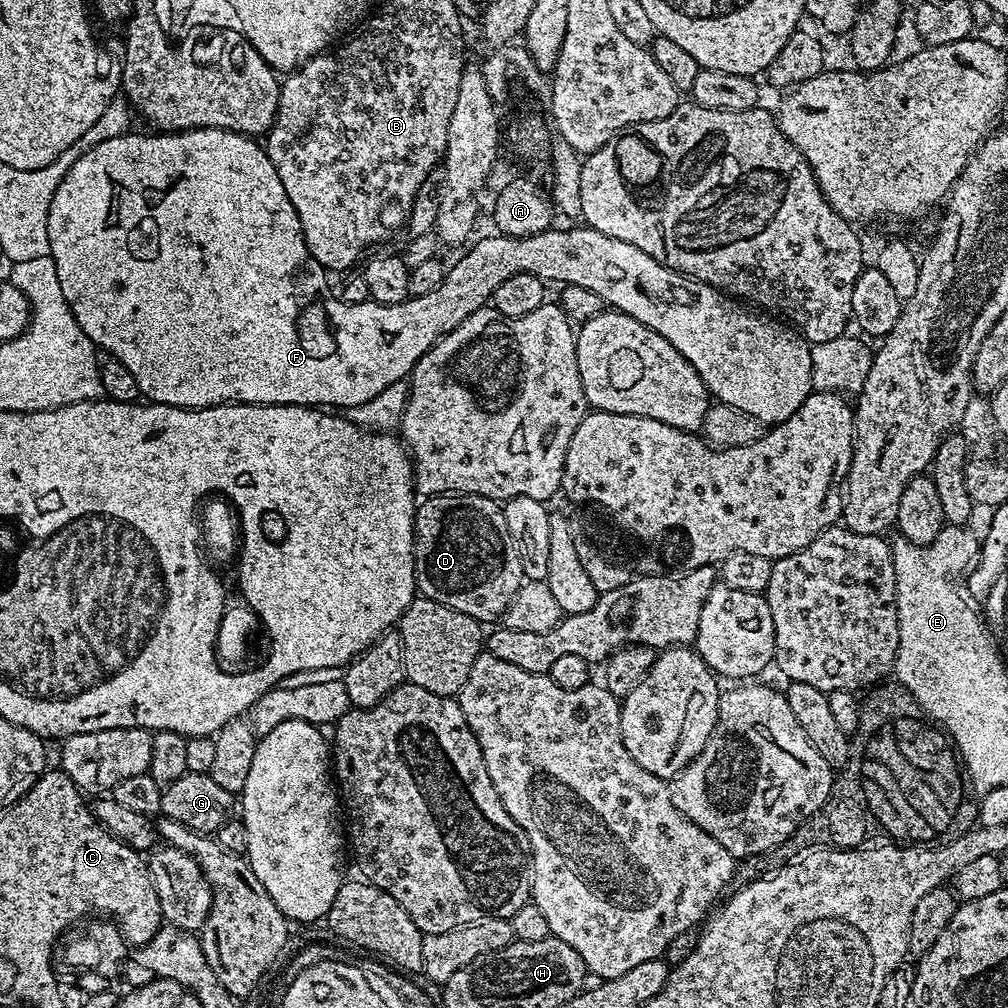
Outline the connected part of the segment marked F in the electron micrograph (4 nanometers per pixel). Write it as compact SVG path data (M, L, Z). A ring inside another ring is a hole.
M191 128L188 132L161 132L148 134L152 136L132 136L125 134L101 142L70 167L62 178L61 185L50 202L49 208L49 240L50 252L54 258L54 266L58 266L58 282L62 282L62 294L84 333L91 338L97 349L109 352L126 371L132 375L134 383L140 387L141 397L147 398L153 404L169 404L179 408L213 408L215 404L306 404L309 406L327 406L332 410L347 410L362 402L370 402L374 394L382 394L386 386L394 386L394 382L404 380L411 373L412 367L420 361L422 354L436 345L440 337L450 334L470 314L485 307L491 301L494 290L510 278L510 274L529 272L539 280L551 282L560 280L561 285L573 284L586 290L594 290L605 305L615 311L624 312L630 318L642 322L650 330L662 334L666 342L670 342L698 370L702 382L708 387L709 393L719 403L729 404L754 418L758 418L765 426L780 424L813 391L812 386L812 349L807 340L795 327L769 318L733 297L723 293L718 288L703 284L701 280L693 280L673 268L662 266L650 254L642 254L638 246L630 246L630 242L618 242L618 238L610 238L598 230L587 226L572 228L563 232L559 226L553 226L547 232L539 232L533 236L493 236L479 237L476 245L457 262L447 269L444 280L439 288L430 290L430 294L413 296L400 304L388 304L388 312L324 312L322 304L326 297L324 291L325 269L308 252L306 238L302 234L302 222L290 202L286 198L286 189L282 187L282 178L278 178L278 170L274 170L274 162L270 162L267 151L260 148L251 136L243 136L240 132L227 132L221 128ZM336 340L348 340L348 344L356 344L356 340L364 340L368 348L376 348L376 352L348 352L339 348Z

